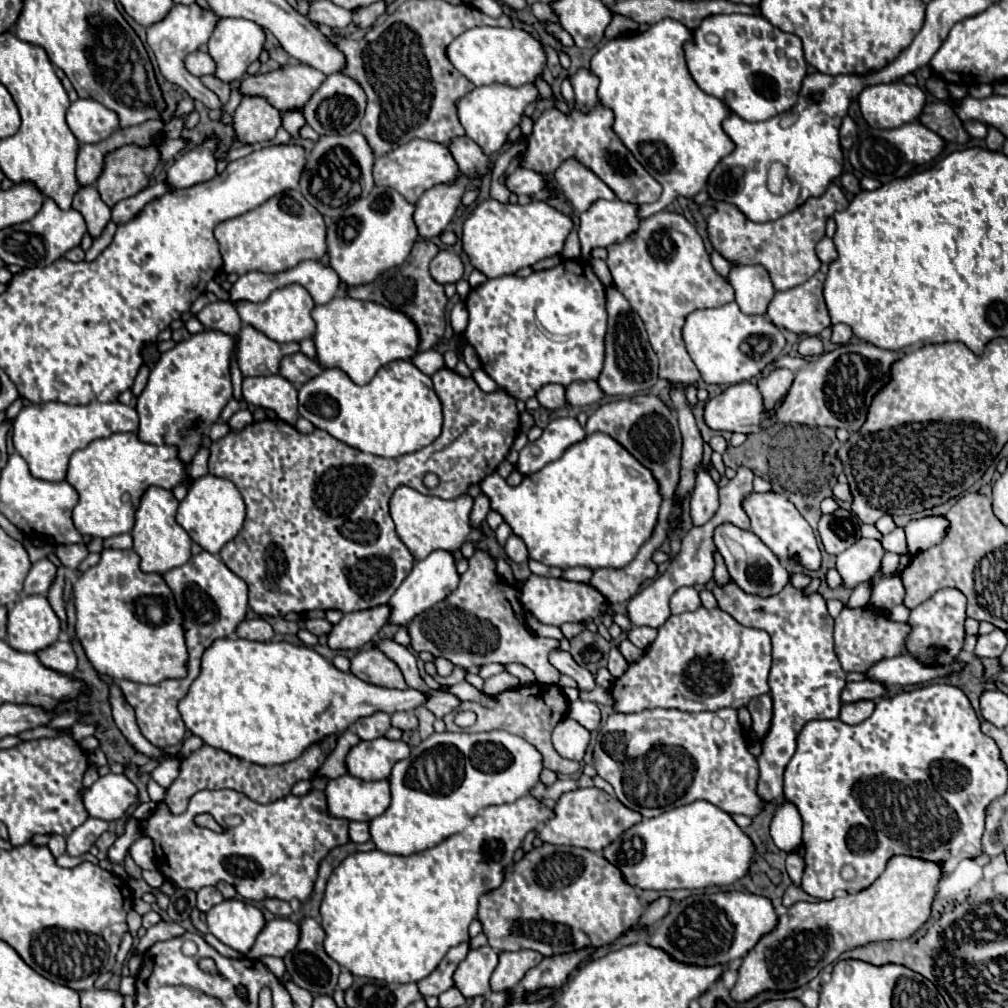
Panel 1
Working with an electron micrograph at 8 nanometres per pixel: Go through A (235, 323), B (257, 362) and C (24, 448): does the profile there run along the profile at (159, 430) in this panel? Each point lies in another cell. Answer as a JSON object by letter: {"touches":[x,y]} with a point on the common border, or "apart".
{"A":{"touches":[221,331]},"B":{"touches":[235,346]},"C":{"touches":[138,418]}}

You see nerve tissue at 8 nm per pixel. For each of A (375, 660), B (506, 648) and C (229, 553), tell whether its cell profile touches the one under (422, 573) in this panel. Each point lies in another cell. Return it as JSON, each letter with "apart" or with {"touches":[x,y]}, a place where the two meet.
{"A":"apart","B":{"touches":[435,604]},"C":{"touches":[401,582]}}

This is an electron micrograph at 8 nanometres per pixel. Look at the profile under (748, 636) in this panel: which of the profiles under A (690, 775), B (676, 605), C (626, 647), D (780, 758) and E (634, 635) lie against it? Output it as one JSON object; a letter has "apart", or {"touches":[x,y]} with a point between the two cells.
{"A":{"touches":[677,709]},"B":{"touches":[686,611]},"C":{"touches":[638,659]},"D":{"touches":[759,629]},"E":{"touches":[652,641]}}

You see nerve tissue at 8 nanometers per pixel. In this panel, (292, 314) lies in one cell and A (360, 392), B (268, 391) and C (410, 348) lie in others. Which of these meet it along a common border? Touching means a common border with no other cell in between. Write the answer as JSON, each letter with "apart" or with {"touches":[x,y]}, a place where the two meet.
{"A":"apart","B":"apart","C":{"touches":[313,321]}}

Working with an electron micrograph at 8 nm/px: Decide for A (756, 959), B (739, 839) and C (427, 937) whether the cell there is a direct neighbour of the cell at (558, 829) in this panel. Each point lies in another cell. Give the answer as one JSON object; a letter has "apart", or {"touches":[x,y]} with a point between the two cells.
{"A":"apart","B":{"touches":[620,835]},"C":{"touches":[547,820]}}

